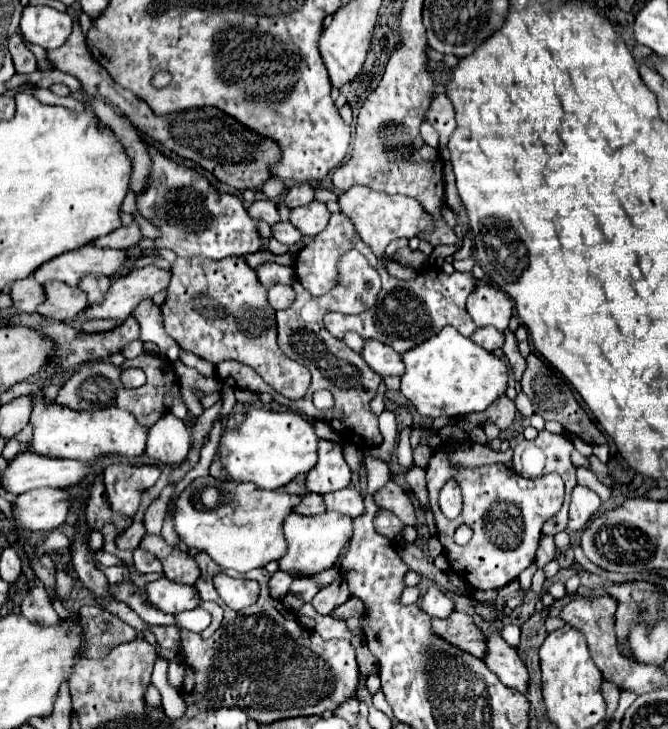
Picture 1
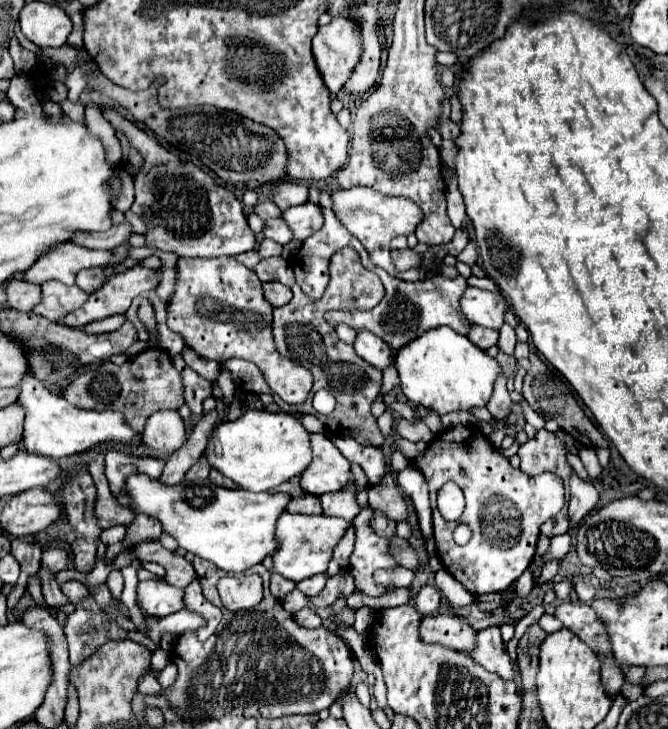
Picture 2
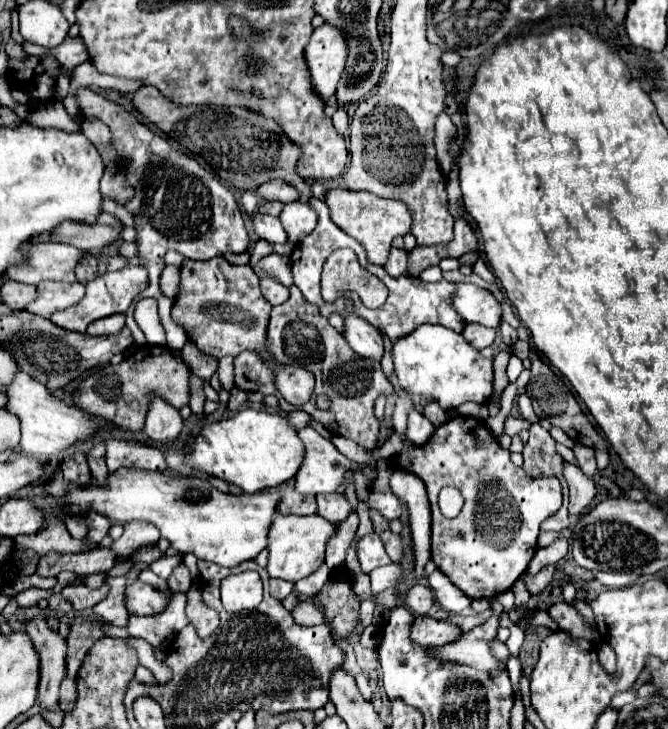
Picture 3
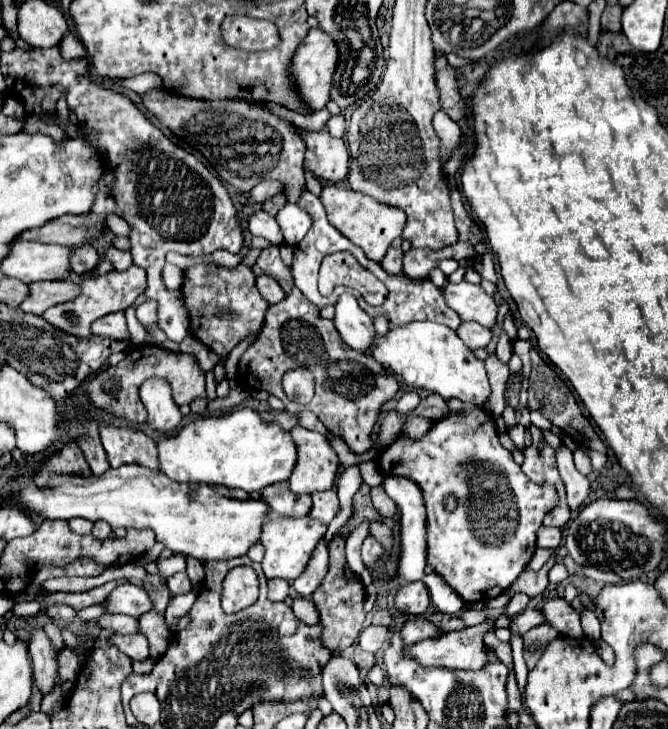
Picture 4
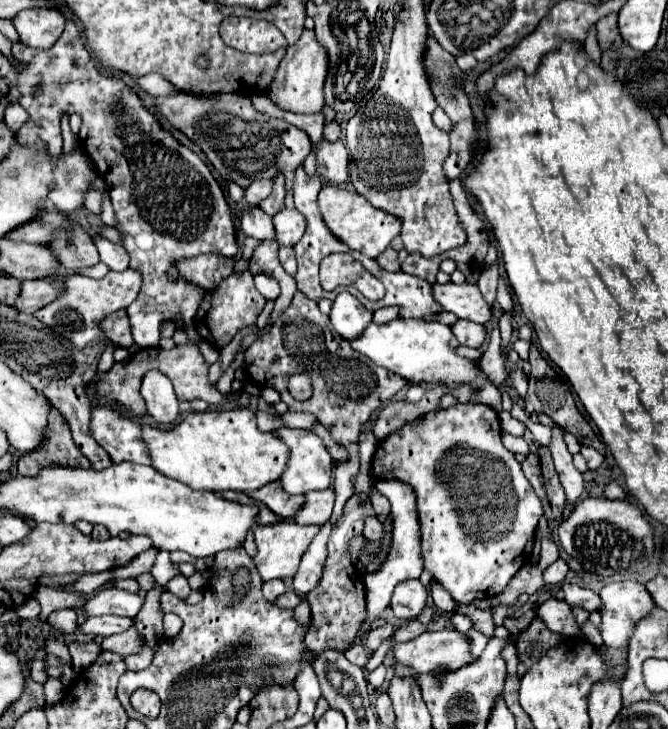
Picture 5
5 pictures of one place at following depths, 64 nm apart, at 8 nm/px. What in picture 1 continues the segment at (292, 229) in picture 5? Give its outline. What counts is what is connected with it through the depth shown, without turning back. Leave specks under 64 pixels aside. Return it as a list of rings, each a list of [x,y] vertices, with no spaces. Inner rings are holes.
[[[312,202],[302,208],[292,210],[290,222],[304,234],[304,236],[316,236],[326,228],[330,220],[330,212],[324,202]]]

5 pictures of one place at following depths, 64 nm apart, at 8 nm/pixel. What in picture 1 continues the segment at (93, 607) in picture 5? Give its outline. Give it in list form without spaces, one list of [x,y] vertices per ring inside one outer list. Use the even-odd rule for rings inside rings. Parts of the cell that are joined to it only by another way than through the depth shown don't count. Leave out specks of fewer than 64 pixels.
[[[166,578],[146,584],[146,594],[150,604],[154,604],[166,614],[180,614],[184,610],[192,610],[200,602],[194,586],[174,584],[172,580],[166,580]]]

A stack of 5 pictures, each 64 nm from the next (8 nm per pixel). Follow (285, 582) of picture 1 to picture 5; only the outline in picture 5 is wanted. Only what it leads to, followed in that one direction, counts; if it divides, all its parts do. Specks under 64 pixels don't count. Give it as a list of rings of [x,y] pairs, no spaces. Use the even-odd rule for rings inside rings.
[[[270,580],[270,582],[264,582],[264,588],[262,590],[264,590],[266,600],[274,602],[276,598],[280,598],[286,592],[286,586],[284,586],[282,580]]]

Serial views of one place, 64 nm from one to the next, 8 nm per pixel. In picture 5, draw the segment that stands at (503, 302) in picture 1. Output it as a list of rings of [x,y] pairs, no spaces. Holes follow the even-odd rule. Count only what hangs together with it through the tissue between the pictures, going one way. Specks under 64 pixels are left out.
[[[434,284],[436,302],[456,314],[462,320],[472,320],[476,324],[486,324],[492,316],[492,306],[484,300],[476,284]]]

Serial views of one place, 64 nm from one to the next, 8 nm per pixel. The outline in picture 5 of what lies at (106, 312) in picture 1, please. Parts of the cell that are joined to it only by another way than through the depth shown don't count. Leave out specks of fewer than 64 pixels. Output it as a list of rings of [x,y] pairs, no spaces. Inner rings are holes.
[[[124,270],[124,272],[108,272],[104,278],[94,280],[82,274],[76,274],[72,278],[66,280],[66,294],[62,294],[58,300],[54,300],[52,304],[40,308],[34,316],[44,322],[46,326],[54,328],[58,334],[62,334],[64,338],[68,338],[70,342],[74,342],[78,348],[84,348],[86,344],[104,338],[104,332],[100,330],[100,320],[120,308],[128,308],[142,286],[142,274],[138,270]]]

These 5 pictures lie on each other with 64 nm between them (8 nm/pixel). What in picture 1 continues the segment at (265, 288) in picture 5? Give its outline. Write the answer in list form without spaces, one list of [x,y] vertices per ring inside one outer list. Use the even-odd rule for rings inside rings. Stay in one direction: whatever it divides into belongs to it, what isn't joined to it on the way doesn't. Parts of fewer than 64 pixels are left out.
[[[272,286],[268,290],[268,302],[272,304],[274,310],[284,310],[284,308],[290,308],[290,304],[294,302],[296,294],[294,294],[294,288],[292,286]]]

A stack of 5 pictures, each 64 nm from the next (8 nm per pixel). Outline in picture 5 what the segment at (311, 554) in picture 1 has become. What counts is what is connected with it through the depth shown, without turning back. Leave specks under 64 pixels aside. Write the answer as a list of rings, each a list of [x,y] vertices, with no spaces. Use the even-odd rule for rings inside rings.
[[[280,520],[274,524],[260,524],[254,530],[258,552],[254,556],[256,568],[262,576],[262,580],[274,580],[274,578],[294,578],[294,572],[298,572],[298,564],[310,546],[310,540],[318,534],[320,526],[302,526],[294,520]]]

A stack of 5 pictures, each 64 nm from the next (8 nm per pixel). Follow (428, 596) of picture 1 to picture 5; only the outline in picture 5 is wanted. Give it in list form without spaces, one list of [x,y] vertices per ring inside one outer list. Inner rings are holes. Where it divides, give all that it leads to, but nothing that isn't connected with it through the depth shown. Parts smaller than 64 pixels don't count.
[[[406,580],[406,582],[398,584],[398,588],[394,588],[390,606],[398,618],[414,620],[426,606],[426,600],[428,600],[428,592],[422,586],[422,582]]]

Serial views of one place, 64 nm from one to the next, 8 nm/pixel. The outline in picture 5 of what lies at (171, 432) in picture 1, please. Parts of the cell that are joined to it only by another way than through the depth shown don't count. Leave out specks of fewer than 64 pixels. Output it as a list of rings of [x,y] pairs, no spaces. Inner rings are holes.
[[[152,370],[144,376],[140,394],[146,402],[148,414],[158,424],[172,424],[180,416],[178,398],[174,394],[174,388],[170,384],[170,378],[166,378],[162,372]]]

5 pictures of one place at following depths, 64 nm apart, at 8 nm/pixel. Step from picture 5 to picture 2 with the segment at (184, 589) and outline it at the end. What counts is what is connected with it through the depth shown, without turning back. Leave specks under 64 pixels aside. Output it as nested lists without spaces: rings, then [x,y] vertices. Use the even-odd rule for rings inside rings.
[[[148,540],[146,544],[138,544],[134,550],[140,560],[146,562],[150,558],[150,562],[162,564],[166,568],[164,580],[176,588],[186,588],[196,578],[194,566],[184,556],[166,550],[158,540]],[[148,548],[150,548],[150,552],[148,552]]]

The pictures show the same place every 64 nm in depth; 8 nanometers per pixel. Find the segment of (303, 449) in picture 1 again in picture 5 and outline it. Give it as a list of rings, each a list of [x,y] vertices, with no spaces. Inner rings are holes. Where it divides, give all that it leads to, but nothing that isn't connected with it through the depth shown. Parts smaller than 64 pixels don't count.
[[[248,408],[226,412],[188,412],[172,430],[156,430],[142,426],[144,442],[150,448],[152,466],[172,480],[180,480],[190,488],[210,492],[238,490],[252,492],[282,476],[290,448],[274,432],[260,432],[256,414]]]

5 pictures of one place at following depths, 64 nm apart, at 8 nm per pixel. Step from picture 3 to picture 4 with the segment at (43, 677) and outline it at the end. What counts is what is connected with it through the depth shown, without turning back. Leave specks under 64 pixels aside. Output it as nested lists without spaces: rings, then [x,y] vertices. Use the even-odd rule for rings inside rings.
[[[34,628],[30,638],[30,656],[34,666],[34,682],[42,692],[50,692],[54,684],[54,674],[58,674],[58,654],[60,650],[50,642],[44,628]],[[38,674],[44,678],[38,680]]]

